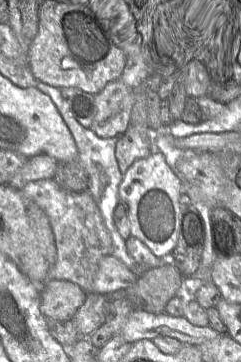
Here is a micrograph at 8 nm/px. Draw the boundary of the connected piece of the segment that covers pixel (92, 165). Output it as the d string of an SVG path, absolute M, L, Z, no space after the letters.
M42 81L38 82L39 83L37 85L37 88L43 93L50 96L75 140L79 154L78 160L88 176L87 190L97 204L104 220L105 226L109 231L112 239L111 255L118 258L129 269L137 269L138 267L141 267L128 253L125 244L126 240L123 239L119 234L113 221L113 213L117 204L119 203L119 185L124 175L120 172L115 156L115 148L118 138L101 138L96 135L91 129L85 128L84 126L80 125L71 112L68 103L62 97L61 89L43 83Z

